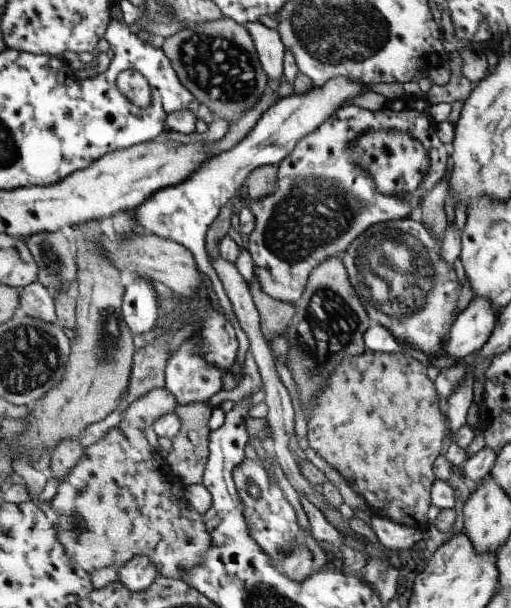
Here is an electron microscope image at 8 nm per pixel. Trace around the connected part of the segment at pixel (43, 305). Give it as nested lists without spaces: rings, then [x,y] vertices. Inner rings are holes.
[[[39,282],[22,287],[17,294],[19,297],[18,312],[48,323],[56,322],[54,302],[49,297],[46,288]]]

